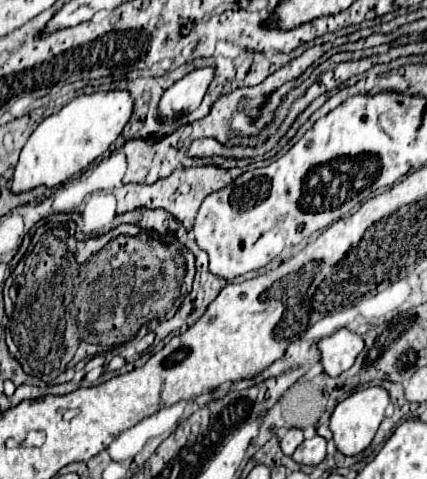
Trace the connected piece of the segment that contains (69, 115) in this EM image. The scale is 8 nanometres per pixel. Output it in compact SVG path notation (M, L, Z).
M127 91L81 95L67 103L61 111L49 115L29 137L21 149L15 173L11 177L11 191L15 195L33 191L35 187L53 189L59 183L69 181L75 173L89 167L99 155L103 155L115 139L121 135L133 113L133 99Z

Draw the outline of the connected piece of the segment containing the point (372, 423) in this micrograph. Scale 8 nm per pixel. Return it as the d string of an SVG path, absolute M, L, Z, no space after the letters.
M367 387L341 401L331 415L331 433L337 451L341 451L343 455L357 455L365 451L385 417L387 405L389 405L389 393L383 387Z

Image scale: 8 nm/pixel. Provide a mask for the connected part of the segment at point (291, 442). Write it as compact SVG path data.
M289 429L285 437L281 439L281 449L285 455L293 455L293 451L303 443L303 431L301 429Z

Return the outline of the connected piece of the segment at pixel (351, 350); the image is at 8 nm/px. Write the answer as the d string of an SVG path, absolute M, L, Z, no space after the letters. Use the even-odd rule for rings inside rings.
M339 329L333 335L321 339L319 351L321 351L321 363L325 367L325 373L337 377L343 371L347 371L355 363L363 347L365 347L363 339L349 329Z

